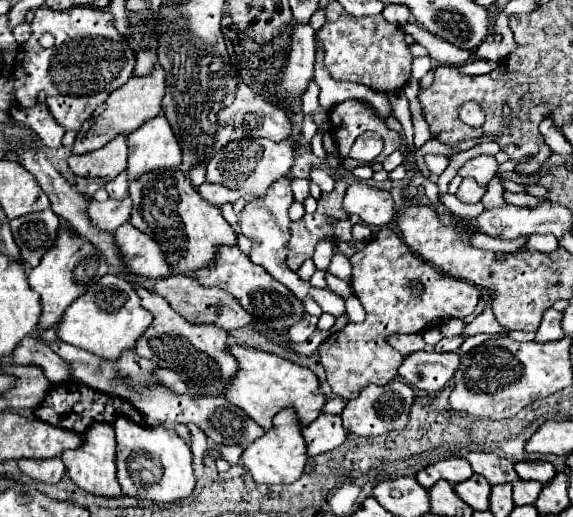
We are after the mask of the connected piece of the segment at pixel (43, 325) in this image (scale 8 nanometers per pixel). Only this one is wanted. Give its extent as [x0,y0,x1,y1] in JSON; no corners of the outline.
[28,227,108,331]

